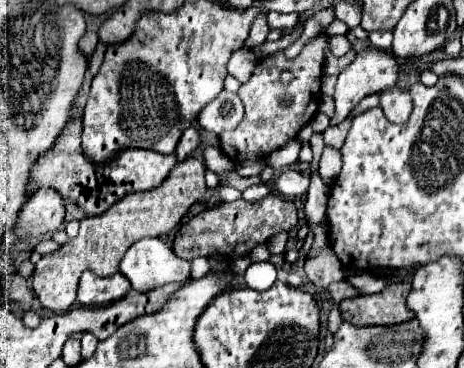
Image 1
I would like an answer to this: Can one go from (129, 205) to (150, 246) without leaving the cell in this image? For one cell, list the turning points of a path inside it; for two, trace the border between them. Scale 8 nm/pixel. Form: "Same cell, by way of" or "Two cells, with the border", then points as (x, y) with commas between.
Two cells, with the border (119, 270), (119, 263), (125, 251), (133, 243), (145, 237), (162, 238)

